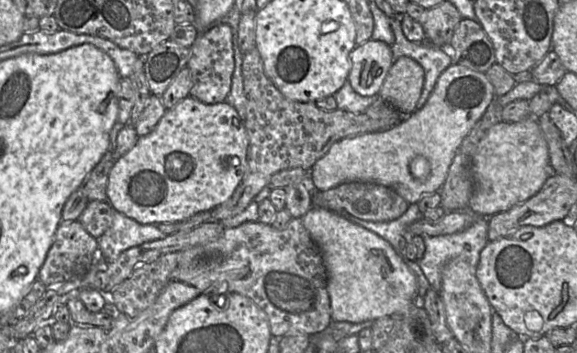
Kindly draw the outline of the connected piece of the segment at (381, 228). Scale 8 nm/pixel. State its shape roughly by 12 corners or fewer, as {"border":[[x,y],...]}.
{"border":[[417,203],[396,220],[372,222],[337,213],[385,239],[400,258],[399,241],[408,227],[423,218]]}

